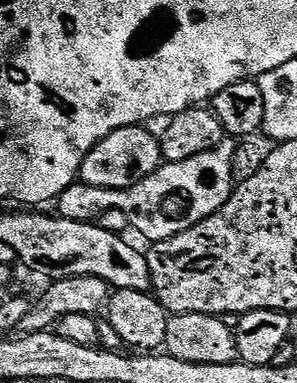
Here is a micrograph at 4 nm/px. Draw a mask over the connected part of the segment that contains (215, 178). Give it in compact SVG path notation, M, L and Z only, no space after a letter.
M225 138L214 150L186 158L186 162L161 163L150 178L142 178L142 182L129 188L99 188L77 182L58 197L59 215L68 220L96 222L106 210L122 210L133 233L145 236L148 242L169 240L226 206L234 187L232 159L236 145L235 139Z

